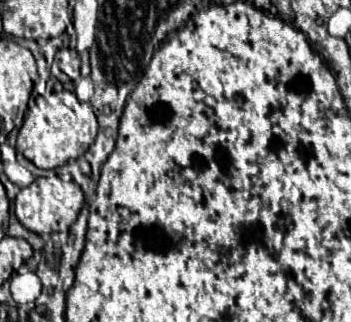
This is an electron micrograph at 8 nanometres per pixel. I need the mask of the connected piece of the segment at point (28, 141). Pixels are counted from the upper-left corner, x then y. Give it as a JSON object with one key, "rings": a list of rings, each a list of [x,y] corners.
{"rings":[[[63,90],[49,97],[38,96],[35,105],[25,113],[23,127],[17,135],[17,151],[21,151],[35,167],[55,169],[69,159],[81,157],[99,132],[97,117],[92,106],[80,102],[73,92]]]}

